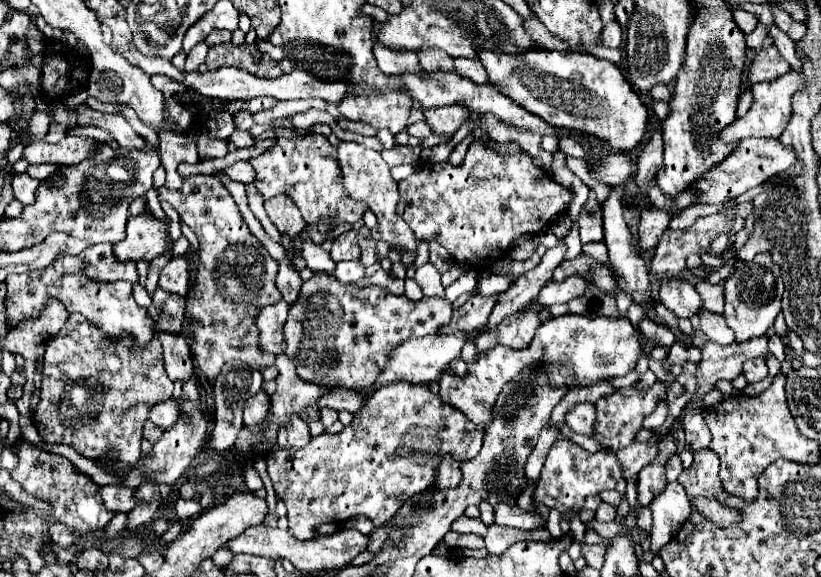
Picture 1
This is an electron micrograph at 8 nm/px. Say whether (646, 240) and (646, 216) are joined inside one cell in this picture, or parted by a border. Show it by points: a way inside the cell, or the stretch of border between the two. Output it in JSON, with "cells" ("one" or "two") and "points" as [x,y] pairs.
{"cells":"one","points":[[645,228]]}

